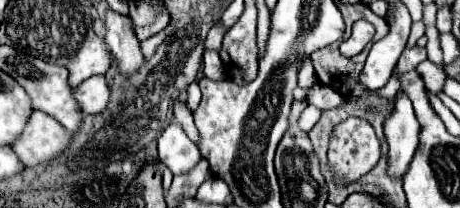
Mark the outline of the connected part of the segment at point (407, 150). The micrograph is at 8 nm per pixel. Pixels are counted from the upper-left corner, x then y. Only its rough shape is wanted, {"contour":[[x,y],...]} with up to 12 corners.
{"contour":[[403,91],[383,123],[387,173],[403,179],[419,145],[419,123]]}

